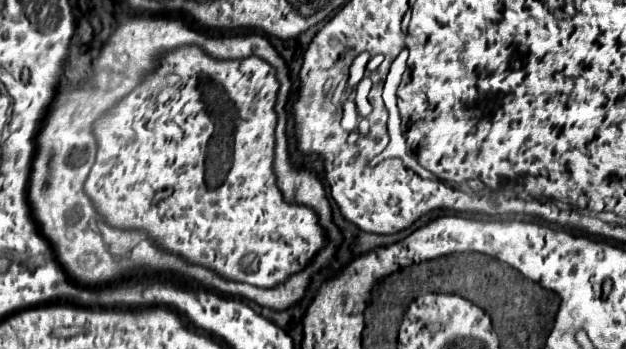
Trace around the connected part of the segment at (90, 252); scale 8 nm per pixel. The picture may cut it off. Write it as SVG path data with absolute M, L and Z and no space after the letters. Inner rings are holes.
M129 16L117 20L117 28L113 36L107 40L107 44L101 48L99 56L93 62L93 76L89 82L81 86L69 86L65 84L47 116L47 124L43 126L37 142L37 156L33 162L33 174L31 174L31 186L29 186L29 202L33 206L35 218L41 226L43 236L55 246L57 258L63 264L63 268L77 280L79 284L95 286L95 284L111 284L119 278L133 276L131 272L147 272L147 274L163 274L171 278L179 278L185 282L193 282L197 286L203 286L207 290L213 290L223 296L239 296L257 302L259 306L267 306L273 310L285 310L297 300L301 300L311 276L323 268L335 254L337 246L341 244L343 236L339 228L331 222L331 208L325 198L323 184L313 176L309 170L297 170L287 154L287 136L285 136L285 122L287 122L287 102L291 94L291 80L285 60L277 54L277 50L269 44L265 36L259 34L247 34L247 36L235 36L235 38L213 38L207 36L191 26L187 26L181 18L173 16ZM181 46L199 46L205 54L211 54L211 58L247 58L247 56L259 56L267 64L275 66L277 78L279 78L279 92L275 102L275 114L277 114L277 126L275 126L275 176L279 182L279 190L287 202L295 202L299 206L311 208L321 228L325 230L327 244L317 252L317 256L301 270L299 274L293 274L287 284L263 290L245 282L231 282L225 278L219 278L213 270L207 270L203 266L191 266L189 262L183 262L183 258L175 258L175 254L163 254L143 234L143 230L119 230L113 226L107 226L103 218L99 218L99 212L95 210L91 198L85 194L83 184L87 180L87 174L91 170L91 162L95 160L97 142L93 136L93 124L99 114L105 114L109 106L115 106L119 98L125 98L151 70L157 68L163 54L181 48Z

